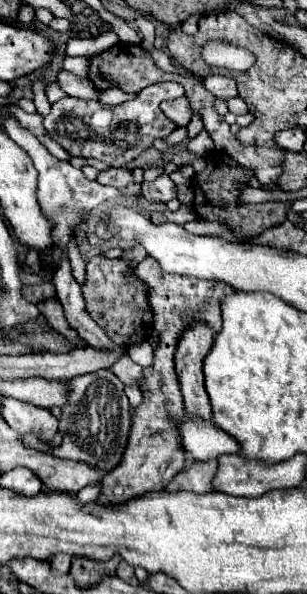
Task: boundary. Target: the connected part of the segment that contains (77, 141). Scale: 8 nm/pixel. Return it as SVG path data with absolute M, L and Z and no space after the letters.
M156 83L142 89L132 101L122 105L104 105L96 101L84 101L78 97L62 97L52 103L52 111L44 117L44 127L48 135L60 143L70 155L92 157L108 163L110 167L126 167L146 149L152 147L154 139L168 137L176 125L160 111L160 103L166 99L182 97L184 89L178 83Z

